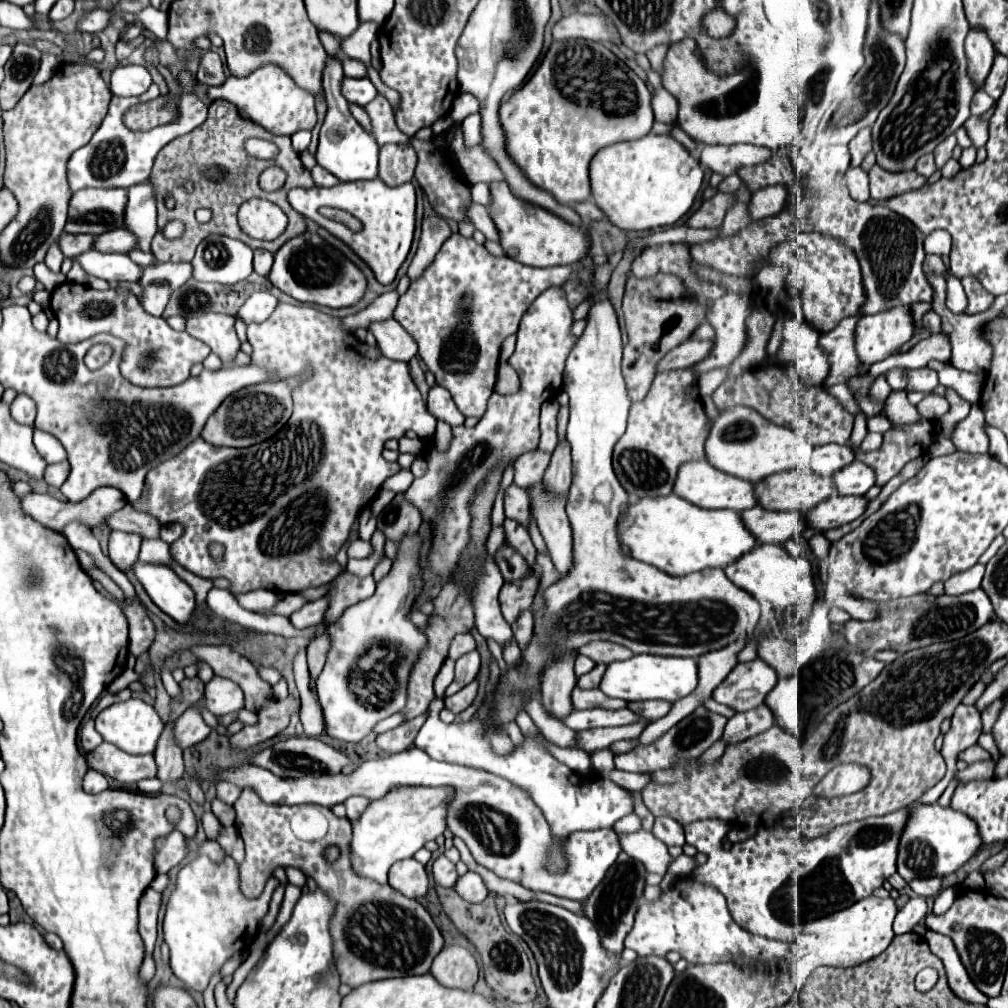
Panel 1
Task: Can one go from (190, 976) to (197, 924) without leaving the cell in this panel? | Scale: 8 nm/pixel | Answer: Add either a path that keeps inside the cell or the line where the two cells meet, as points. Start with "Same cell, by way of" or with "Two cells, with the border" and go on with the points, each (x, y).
Same cell, by way of (194, 950)

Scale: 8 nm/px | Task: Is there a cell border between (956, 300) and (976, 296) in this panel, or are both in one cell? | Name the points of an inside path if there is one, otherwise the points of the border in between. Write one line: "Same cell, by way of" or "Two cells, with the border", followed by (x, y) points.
Two cells, with the border (961, 279), (965, 294), (967, 295), (967, 307), (964, 313)

